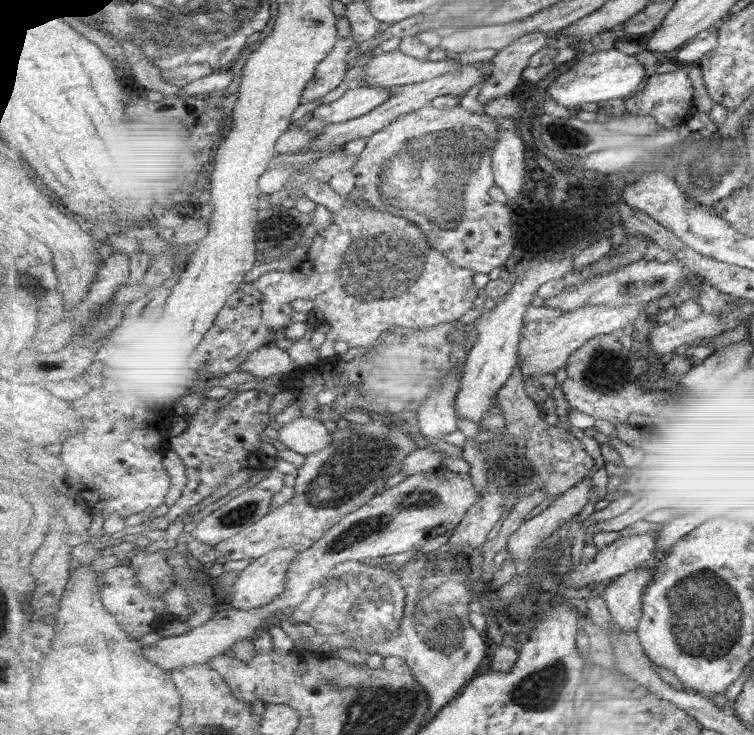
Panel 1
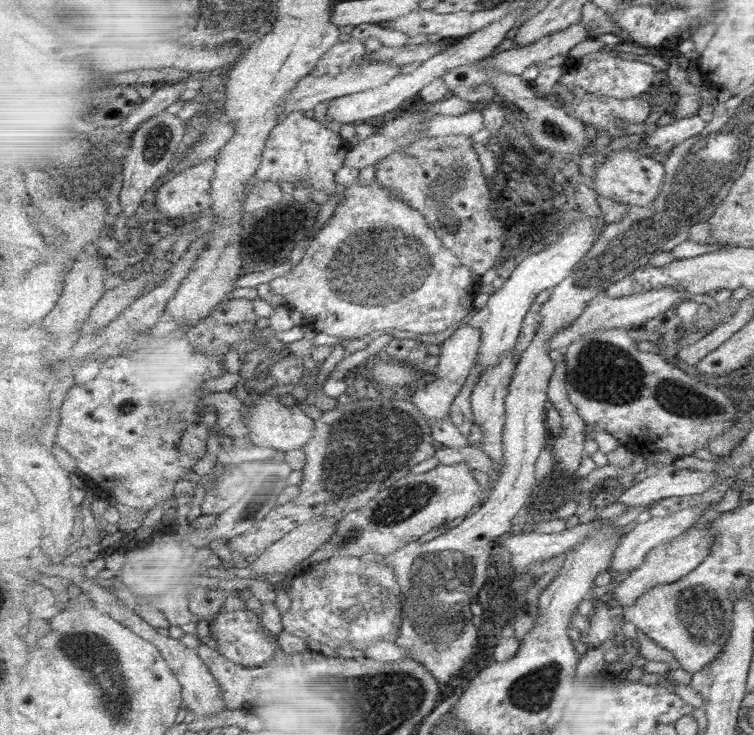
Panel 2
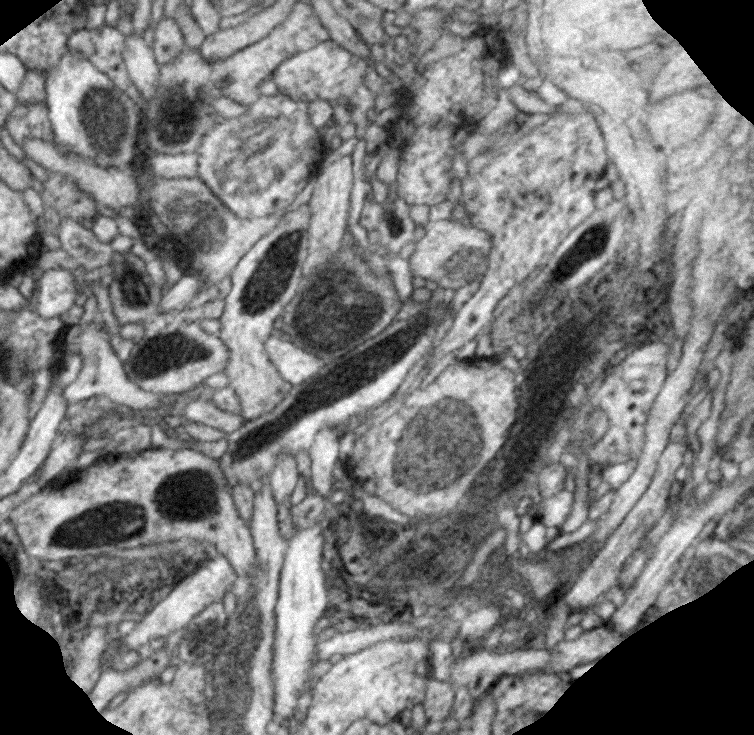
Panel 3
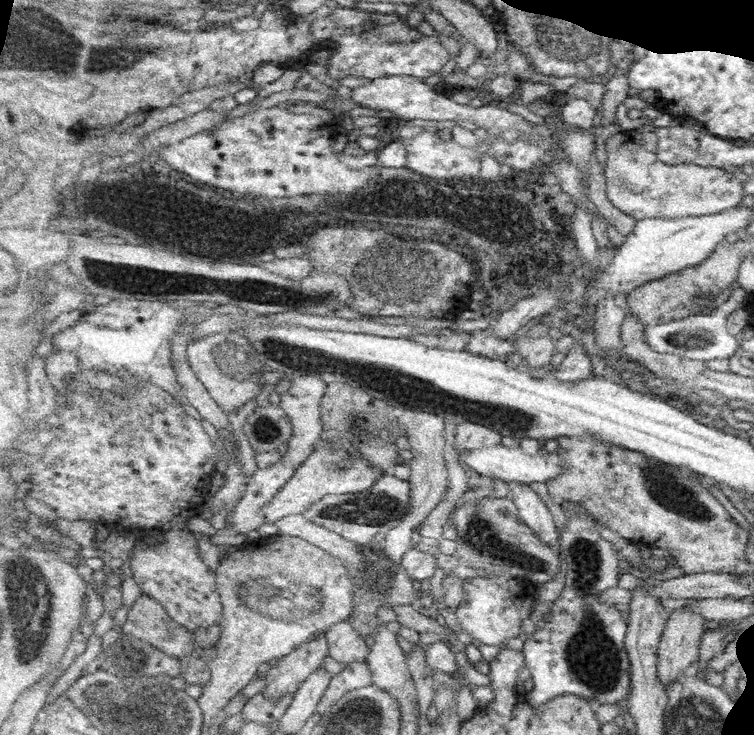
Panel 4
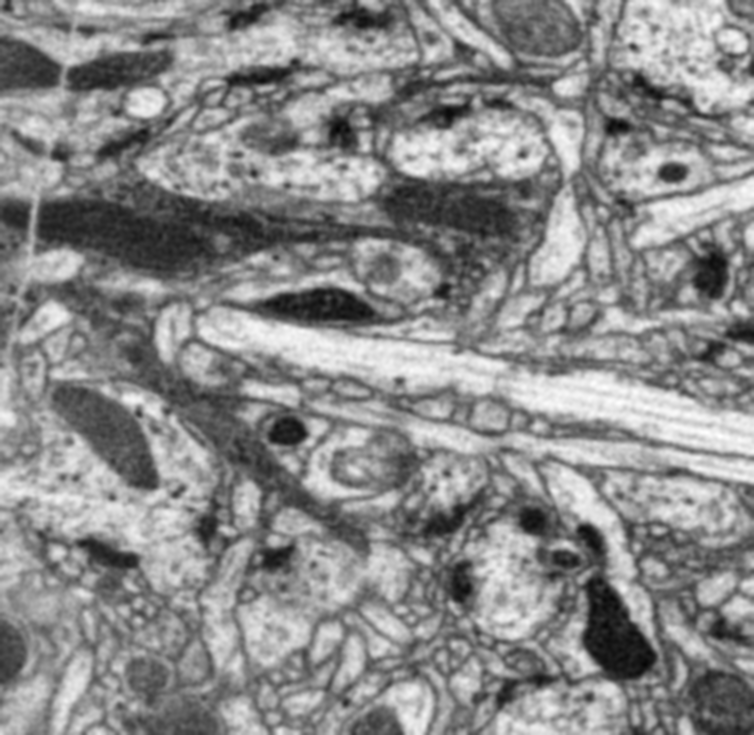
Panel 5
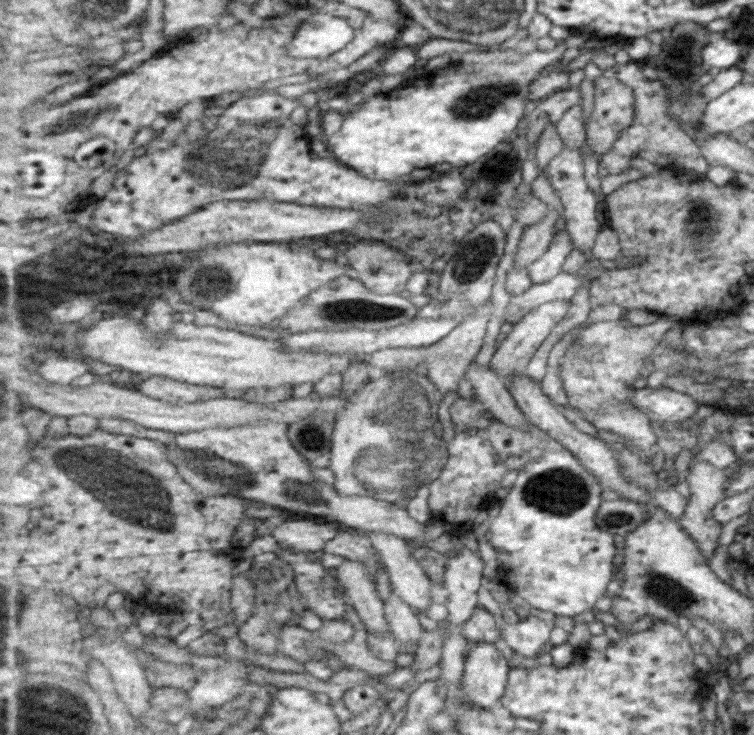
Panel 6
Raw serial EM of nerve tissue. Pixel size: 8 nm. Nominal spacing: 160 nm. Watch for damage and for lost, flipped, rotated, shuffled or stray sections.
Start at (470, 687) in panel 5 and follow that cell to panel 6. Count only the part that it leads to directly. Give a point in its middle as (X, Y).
(528, 638)

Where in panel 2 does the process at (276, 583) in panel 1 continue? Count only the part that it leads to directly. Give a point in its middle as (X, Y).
(299, 545)

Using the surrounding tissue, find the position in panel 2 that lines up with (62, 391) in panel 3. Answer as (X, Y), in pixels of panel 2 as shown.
(643, 537)

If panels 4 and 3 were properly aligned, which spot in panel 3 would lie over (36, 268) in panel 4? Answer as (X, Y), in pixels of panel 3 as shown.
(665, 160)

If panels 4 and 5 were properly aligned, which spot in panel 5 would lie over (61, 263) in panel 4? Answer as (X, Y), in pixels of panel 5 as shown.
(55, 285)

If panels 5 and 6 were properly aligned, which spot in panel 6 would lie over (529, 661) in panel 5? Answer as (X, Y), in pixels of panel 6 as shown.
(583, 626)

